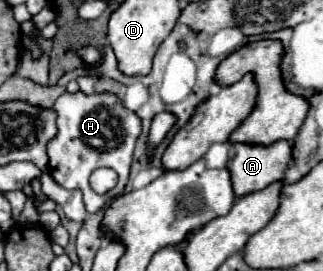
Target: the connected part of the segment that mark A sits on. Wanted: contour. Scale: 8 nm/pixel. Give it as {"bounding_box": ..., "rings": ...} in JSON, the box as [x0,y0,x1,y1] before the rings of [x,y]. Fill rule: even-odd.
{"bounding_box":[226,140,290,196],"rings":[[[280,140],[274,142],[270,146],[250,146],[250,144],[230,144],[228,146],[228,162],[226,162],[226,170],[230,170],[230,180],[232,180],[232,188],[234,188],[234,196],[246,196],[258,190],[264,190],[266,186],[270,186],[272,182],[282,180],[284,170],[290,162],[290,142]]]}

